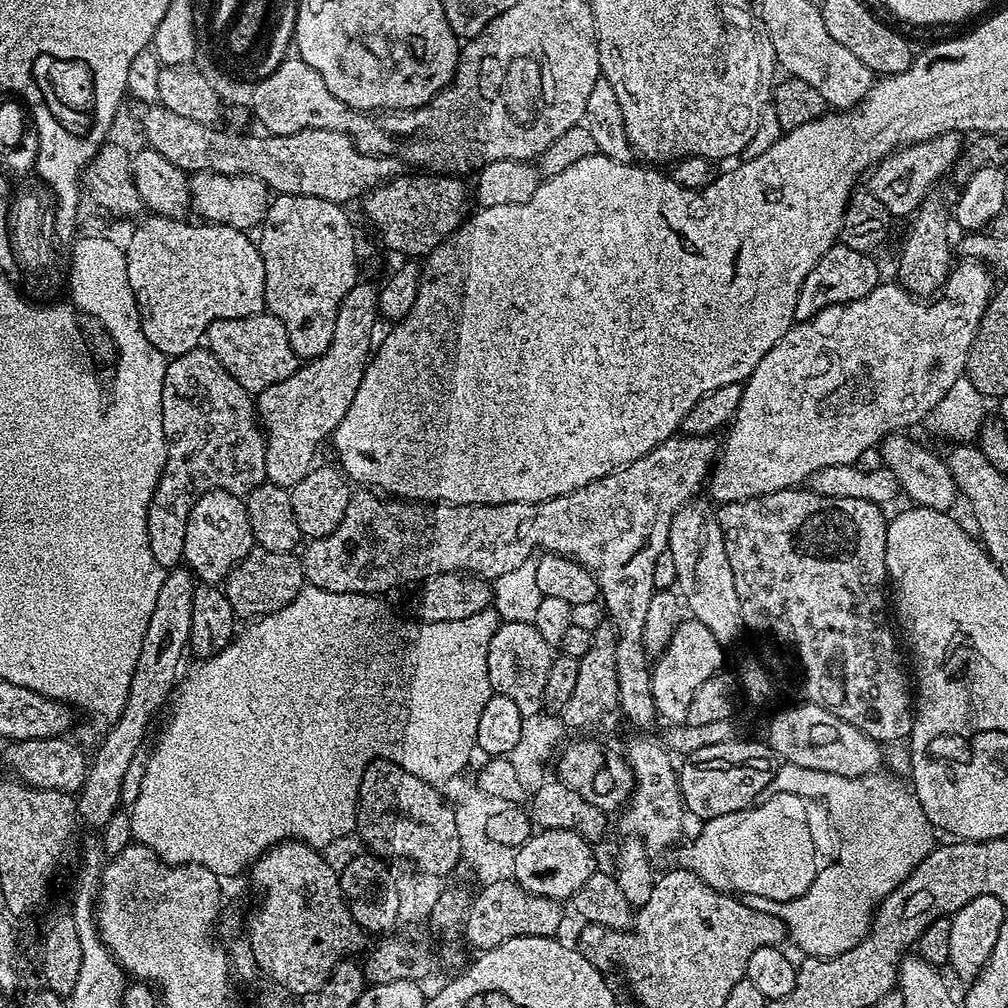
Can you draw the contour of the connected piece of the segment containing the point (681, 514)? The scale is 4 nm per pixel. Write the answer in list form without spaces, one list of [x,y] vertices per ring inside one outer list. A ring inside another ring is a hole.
[[[700,498],[683,504],[674,514],[674,522],[670,522],[670,538],[668,539],[668,553],[674,558],[676,571],[675,587],[682,597],[682,604],[688,608],[691,615],[702,622],[718,643],[731,646],[740,636],[740,631],[745,631],[744,615],[738,602],[738,590],[734,590],[734,570],[730,570],[730,558],[726,558],[726,542],[716,521],[716,513],[711,503],[703,504]]]

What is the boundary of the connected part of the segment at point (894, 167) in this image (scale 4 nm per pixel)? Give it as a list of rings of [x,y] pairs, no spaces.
[[[947,132],[920,143],[907,144],[897,148],[891,155],[881,159],[876,167],[869,171],[868,184],[866,180],[867,191],[874,194],[893,217],[909,217],[933,189],[931,187],[943,175],[945,177],[951,171],[961,148],[962,142],[959,133],[956,132]]]

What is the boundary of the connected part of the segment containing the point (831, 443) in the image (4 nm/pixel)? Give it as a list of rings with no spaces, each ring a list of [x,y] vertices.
[[[971,258],[960,263],[964,264],[958,266],[956,264],[948,274],[946,285],[948,296],[941,295],[939,298],[920,299],[896,282],[882,282],[877,288],[870,290],[870,294],[866,294],[862,298],[847,300],[844,304],[831,304],[818,314],[814,314],[809,320],[793,323],[792,328],[786,330],[786,334],[782,334],[782,338],[778,338],[778,342],[770,350],[770,354],[766,354],[766,358],[762,358],[762,362],[758,362],[758,366],[754,366],[748,379],[743,381],[742,402],[738,402],[736,415],[732,417],[731,424],[727,425],[726,431],[723,433],[723,436],[725,435],[724,444],[722,440],[722,447],[719,449],[716,463],[713,464],[712,471],[706,481],[706,488],[712,491],[713,498],[711,497],[711,499],[713,501],[720,500],[716,502],[724,506],[732,506],[737,502],[755,501],[752,500],[755,496],[768,498],[771,497],[768,496],[771,492],[783,493],[793,486],[801,485],[798,483],[802,480],[807,481],[815,472],[826,466],[855,464],[858,454],[862,454],[862,450],[877,447],[884,437],[892,433],[903,433],[910,429],[908,427],[911,424],[918,423],[923,416],[925,419],[931,413],[932,408],[938,406],[938,402],[942,402],[946,390],[950,390],[950,386],[954,386],[954,382],[958,382],[958,378],[965,375],[974,334],[978,330],[982,314],[986,310],[989,300],[992,299],[994,291],[993,273],[987,263]]]

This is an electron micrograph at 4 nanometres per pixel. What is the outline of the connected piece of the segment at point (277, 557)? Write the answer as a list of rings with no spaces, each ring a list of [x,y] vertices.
[[[259,546],[253,547],[252,552],[230,570],[228,579],[222,584],[226,598],[230,598],[230,606],[234,606],[240,618],[259,618],[282,610],[282,606],[290,603],[305,586],[304,565],[299,555],[266,550]]]

